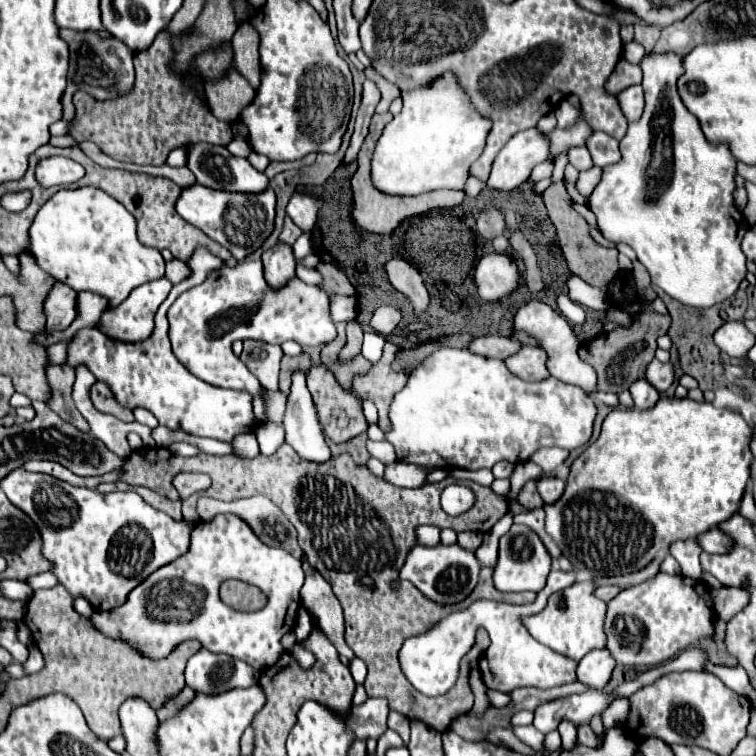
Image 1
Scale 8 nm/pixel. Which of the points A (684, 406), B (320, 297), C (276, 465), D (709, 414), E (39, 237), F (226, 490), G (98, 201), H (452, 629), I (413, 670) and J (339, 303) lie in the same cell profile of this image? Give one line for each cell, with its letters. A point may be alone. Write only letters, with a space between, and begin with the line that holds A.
A D
B
C F
E G
H I
J

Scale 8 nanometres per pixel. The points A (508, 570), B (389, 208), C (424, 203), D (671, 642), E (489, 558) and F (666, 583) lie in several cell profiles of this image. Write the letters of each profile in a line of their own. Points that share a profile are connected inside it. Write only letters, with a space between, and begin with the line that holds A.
A
B C
D F
E

